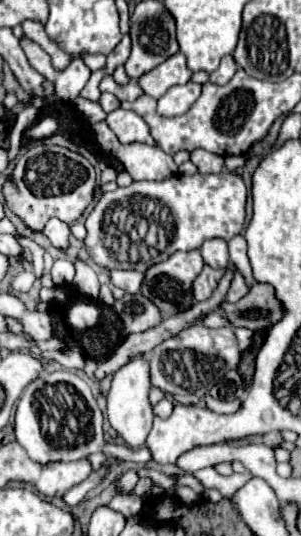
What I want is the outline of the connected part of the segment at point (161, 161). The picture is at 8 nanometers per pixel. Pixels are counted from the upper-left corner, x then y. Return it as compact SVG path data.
M105 121L93 125L93 133L103 151L117 157L125 171L133 177L133 181L161 181L177 173L177 165L171 155L167 155L161 147L149 147L143 143L123 145L117 141L113 131Z

